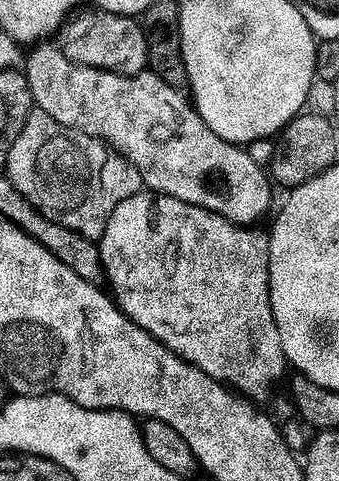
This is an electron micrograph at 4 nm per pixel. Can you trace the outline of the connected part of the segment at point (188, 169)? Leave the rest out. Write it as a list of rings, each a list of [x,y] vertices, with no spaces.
[[[39,44],[25,58],[25,73],[33,92],[36,107],[42,113],[53,116],[57,124],[65,124],[74,130],[106,142],[112,150],[134,164],[143,177],[148,191],[165,198],[176,198],[185,204],[193,204],[221,216],[234,226],[255,228],[255,225],[271,210],[272,179],[268,171],[258,166],[242,146],[232,146],[221,140],[204,124],[194,105],[180,91],[173,89],[154,72],[125,76],[108,70],[78,66],[71,62],[58,45]]]

